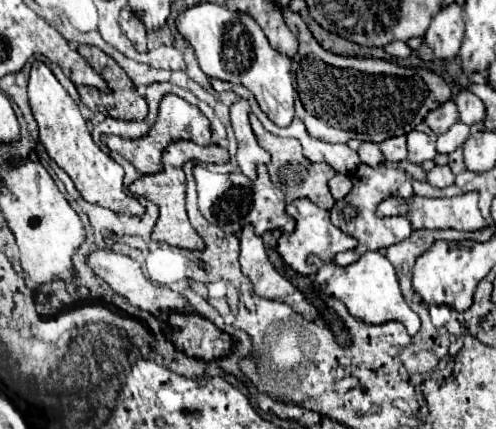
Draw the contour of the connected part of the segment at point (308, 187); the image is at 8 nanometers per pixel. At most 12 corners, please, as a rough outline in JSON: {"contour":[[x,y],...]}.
{"contour":[[253,112],[251,128],[271,154],[273,184],[287,202],[309,198],[331,210],[327,182],[335,170],[307,164],[297,138],[267,132]]}

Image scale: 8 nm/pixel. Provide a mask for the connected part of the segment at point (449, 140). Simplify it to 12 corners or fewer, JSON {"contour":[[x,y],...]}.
{"contour":[[453,124],[437,138],[437,152],[451,154],[469,136],[469,126]]}

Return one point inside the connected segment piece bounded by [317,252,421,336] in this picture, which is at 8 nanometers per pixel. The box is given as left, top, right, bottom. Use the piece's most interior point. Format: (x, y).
(369, 288)

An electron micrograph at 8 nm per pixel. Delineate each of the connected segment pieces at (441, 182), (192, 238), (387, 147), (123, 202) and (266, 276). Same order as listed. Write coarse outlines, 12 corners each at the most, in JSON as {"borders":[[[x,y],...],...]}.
{"borders":[[[435,166],[427,182],[435,188],[447,188],[455,182],[449,166]],[[177,140],[163,152],[163,172],[129,190],[159,206],[153,242],[205,250],[185,210],[183,164],[229,162],[221,146]],[[393,136],[379,144],[387,160],[407,158],[405,136]],[[43,62],[29,104],[41,144],[79,194],[123,214],[121,164],[99,150]],[[253,226],[241,232],[239,264],[255,294],[289,304],[319,312],[273,268]]]}

